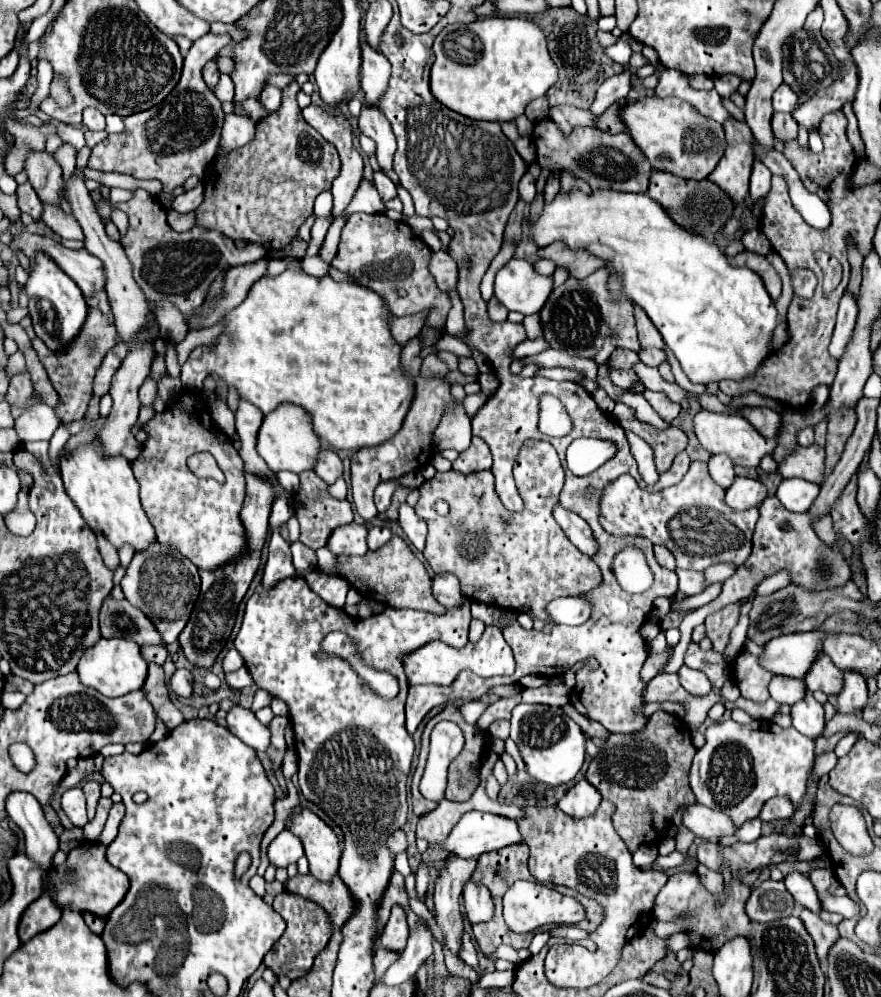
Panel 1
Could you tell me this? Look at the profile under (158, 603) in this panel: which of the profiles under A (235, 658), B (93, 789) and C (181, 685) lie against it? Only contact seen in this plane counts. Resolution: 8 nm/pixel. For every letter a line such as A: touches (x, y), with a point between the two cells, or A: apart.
A: apart
B: apart
C: apart

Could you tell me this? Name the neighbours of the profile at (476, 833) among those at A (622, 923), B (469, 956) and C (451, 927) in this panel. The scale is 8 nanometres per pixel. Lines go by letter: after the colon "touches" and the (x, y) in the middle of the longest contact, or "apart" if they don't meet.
A: touches (519, 830)
B: apart
C: touches (463, 857)

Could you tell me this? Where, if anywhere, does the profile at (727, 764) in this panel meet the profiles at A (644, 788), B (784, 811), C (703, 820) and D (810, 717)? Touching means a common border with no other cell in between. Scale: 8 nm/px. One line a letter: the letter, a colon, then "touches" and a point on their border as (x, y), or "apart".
A: touches (688, 777)
B: touches (778, 797)
C: touches (718, 810)
D: touches (802, 733)

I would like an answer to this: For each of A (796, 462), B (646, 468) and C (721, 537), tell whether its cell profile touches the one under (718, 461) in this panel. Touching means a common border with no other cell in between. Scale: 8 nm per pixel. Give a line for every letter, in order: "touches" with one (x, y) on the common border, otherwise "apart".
A: apart
B: apart
C: touches (712, 478)

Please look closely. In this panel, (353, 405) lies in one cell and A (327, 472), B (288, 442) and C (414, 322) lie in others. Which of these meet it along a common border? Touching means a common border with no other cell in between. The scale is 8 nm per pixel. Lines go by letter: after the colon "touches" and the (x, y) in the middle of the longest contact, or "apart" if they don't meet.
A: touches (331, 447)
B: touches (305, 412)
C: touches (390, 331)

